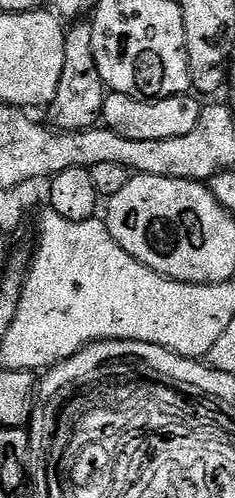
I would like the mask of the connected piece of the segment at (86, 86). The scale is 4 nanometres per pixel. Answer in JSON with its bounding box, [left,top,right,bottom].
[47,21,107,123]

